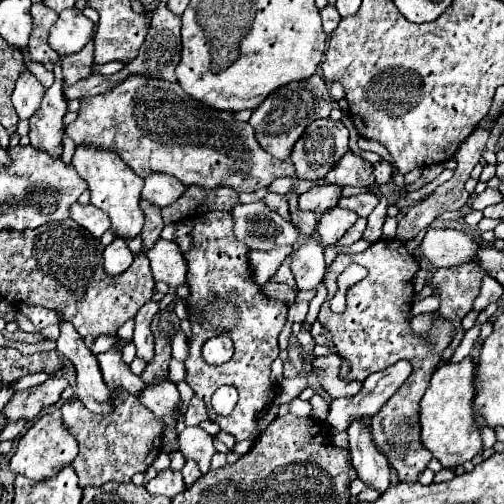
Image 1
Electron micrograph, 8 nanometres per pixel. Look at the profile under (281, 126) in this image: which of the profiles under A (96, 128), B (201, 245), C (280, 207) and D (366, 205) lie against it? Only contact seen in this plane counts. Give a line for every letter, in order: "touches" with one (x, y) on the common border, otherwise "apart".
A: touches (261, 145)
B: apart
C: apart
D: apart

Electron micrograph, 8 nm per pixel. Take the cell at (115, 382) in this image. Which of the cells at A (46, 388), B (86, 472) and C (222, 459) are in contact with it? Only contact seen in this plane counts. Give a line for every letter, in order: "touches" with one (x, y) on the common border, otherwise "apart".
A: apart
B: touches (126, 391)
C: apart

